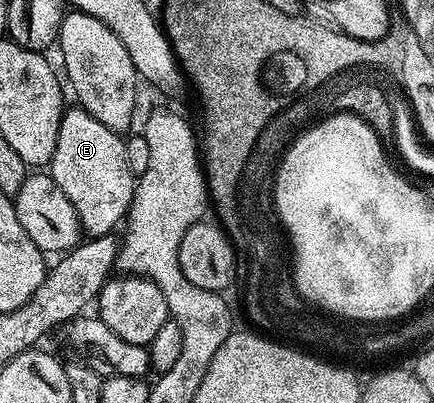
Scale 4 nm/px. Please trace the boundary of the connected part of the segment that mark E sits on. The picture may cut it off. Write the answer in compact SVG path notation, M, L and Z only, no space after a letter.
M82 108L68 109L63 115L59 140L49 163L49 173L57 188L73 206L84 235L102 238L124 221L131 198L135 195L136 179L127 171L120 135L111 131Z

